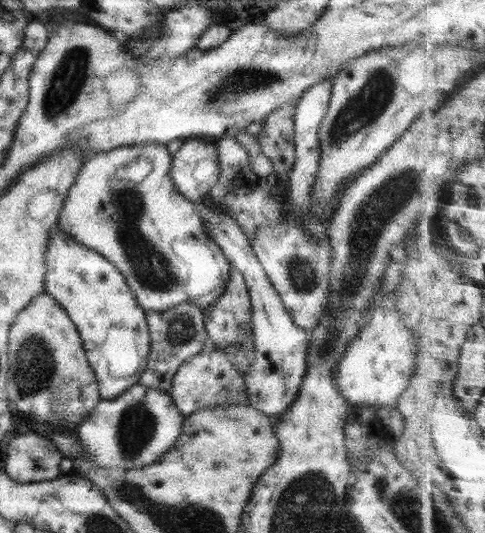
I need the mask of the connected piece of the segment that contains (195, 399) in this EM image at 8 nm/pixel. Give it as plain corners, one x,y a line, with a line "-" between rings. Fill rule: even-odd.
222,348
202,351
182,363
174,374
169,394
185,416
190,412
202,409
221,406
224,409
246,405
248,403
248,392
246,392
245,376
238,372
238,368
230,362
228,354

